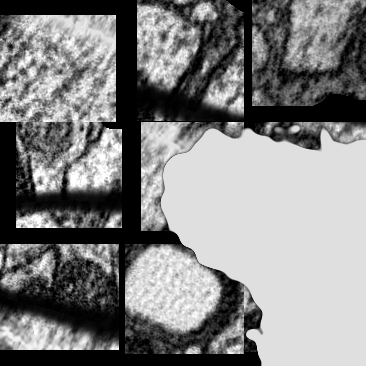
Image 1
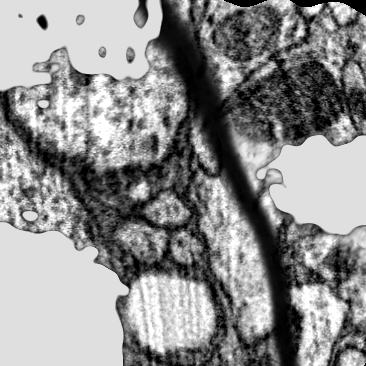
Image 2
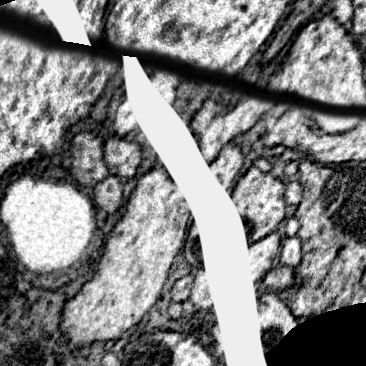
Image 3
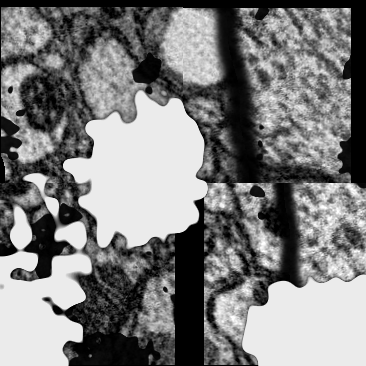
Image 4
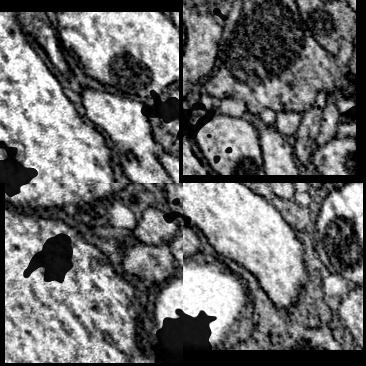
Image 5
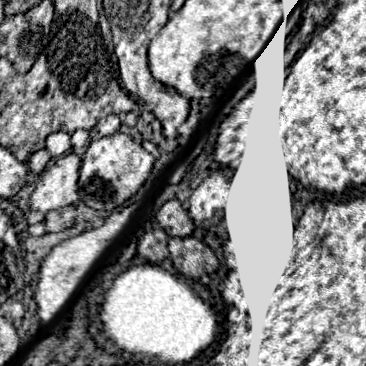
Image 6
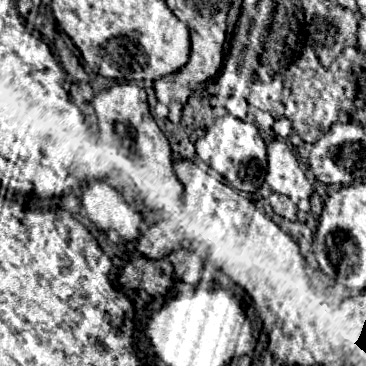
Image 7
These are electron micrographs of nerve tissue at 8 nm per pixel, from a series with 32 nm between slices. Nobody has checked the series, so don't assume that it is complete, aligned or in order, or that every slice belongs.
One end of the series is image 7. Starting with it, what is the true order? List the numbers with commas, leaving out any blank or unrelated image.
7, 1, 6, 3, 4, 5, 2

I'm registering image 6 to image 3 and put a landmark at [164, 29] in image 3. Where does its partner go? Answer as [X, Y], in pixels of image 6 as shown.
[341, 132]

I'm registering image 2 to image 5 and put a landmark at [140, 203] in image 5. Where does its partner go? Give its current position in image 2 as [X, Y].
[165, 181]

